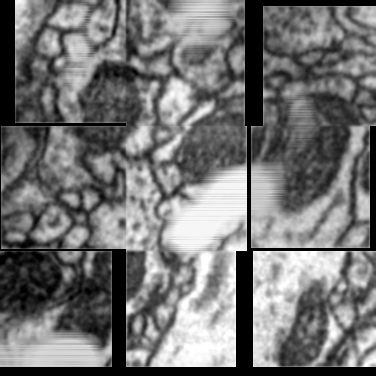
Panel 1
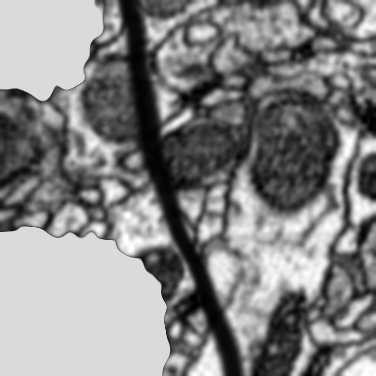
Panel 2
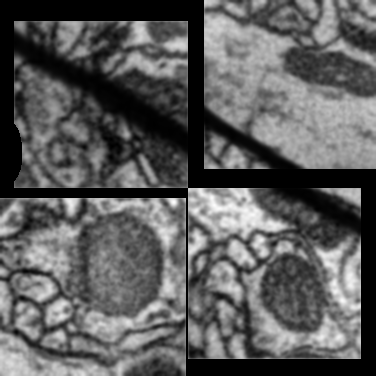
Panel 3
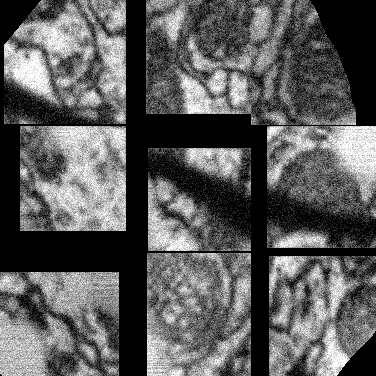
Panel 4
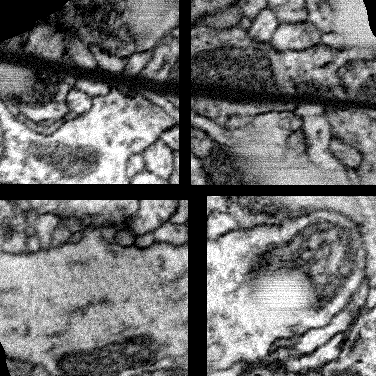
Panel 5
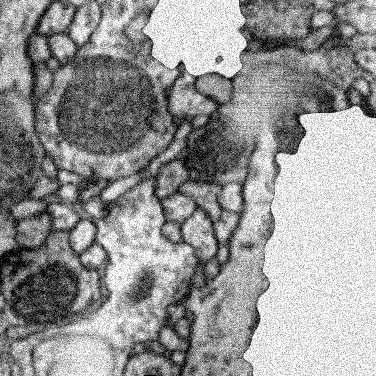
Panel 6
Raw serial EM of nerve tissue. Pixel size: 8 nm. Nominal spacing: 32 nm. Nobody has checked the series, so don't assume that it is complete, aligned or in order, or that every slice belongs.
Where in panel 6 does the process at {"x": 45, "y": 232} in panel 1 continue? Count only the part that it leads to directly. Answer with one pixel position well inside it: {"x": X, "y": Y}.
{"x": 64, "y": 219}

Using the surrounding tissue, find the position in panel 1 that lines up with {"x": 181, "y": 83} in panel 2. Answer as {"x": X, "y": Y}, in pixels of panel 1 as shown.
{"x": 200, "y": 76}

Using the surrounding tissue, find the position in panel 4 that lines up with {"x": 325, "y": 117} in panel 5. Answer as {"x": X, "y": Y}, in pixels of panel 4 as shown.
{"x": 313, "y": 268}

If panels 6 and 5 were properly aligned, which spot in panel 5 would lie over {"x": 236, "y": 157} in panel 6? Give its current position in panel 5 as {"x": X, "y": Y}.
{"x": 257, "y": 211}

